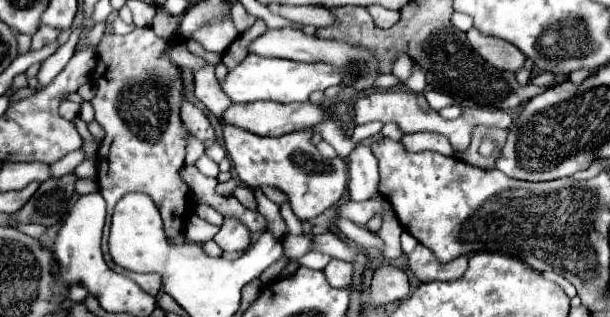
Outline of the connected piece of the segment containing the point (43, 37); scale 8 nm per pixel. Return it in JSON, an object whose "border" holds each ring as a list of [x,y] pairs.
{"border":[[[42,24],[42,28],[32,36],[32,46],[30,46],[30,48],[38,50],[38,48],[42,48],[44,44],[54,42],[58,36],[60,36],[60,30],[54,30],[52,26],[44,26],[44,24]]]}

